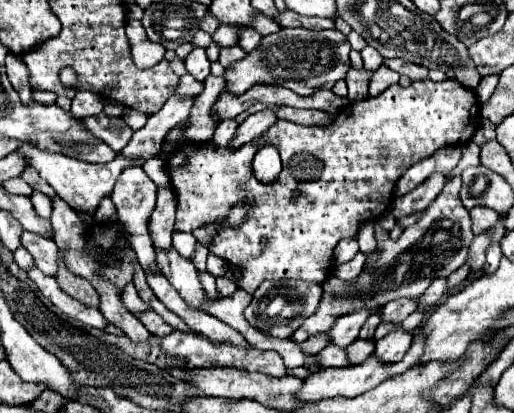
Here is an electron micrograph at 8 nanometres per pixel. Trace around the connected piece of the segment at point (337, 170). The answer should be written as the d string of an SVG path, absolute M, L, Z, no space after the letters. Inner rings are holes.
M418 80L408 88L392 84L376 98L366 98L362 102L352 102L344 106L338 118L328 126L300 126L288 120L278 120L268 128L260 138L244 144L238 150L228 148L208 148L206 144L188 144L178 148L174 156L168 158L168 172L178 200L176 224L180 232L192 232L202 226L218 226L214 238L210 240L210 252L230 266L240 268L242 278L238 286L248 294L264 280L282 280L296 278L308 282L324 282L334 270L332 250L342 238L356 236L358 226L368 220L378 220L388 212L388 202L392 202L394 186L398 178L416 162L432 156L444 146L466 144L478 128L478 100L476 94L462 86L458 80ZM274 144L282 154L282 172L272 184L262 184L254 178L252 158L260 146ZM380 150L390 152L390 156L380 156ZM240 202L250 202L252 208L246 214L244 222L238 226L224 226L226 216L232 206Z

